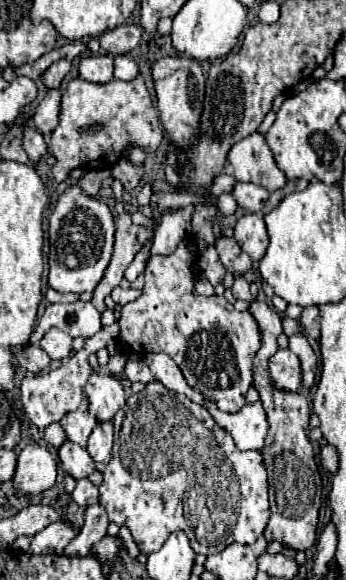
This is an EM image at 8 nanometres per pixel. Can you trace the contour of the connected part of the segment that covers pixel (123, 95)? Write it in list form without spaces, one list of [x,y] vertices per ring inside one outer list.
[[[142,76],[132,82],[114,78],[108,84],[90,84],[74,78],[62,92],[60,124],[48,144],[48,152],[56,158],[52,174],[62,182],[74,168],[112,168],[122,158],[126,144],[140,146],[144,152],[156,152],[160,142],[160,118]]]

